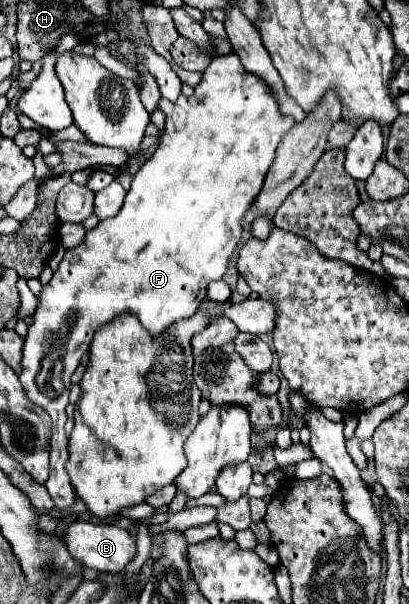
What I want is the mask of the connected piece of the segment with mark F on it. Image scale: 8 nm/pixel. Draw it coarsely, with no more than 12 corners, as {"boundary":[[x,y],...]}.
{"boundary":[[233,53],[161,99],[119,215],[41,291],[19,379],[53,421],[123,311],[157,335],[225,275],[295,125]]}

